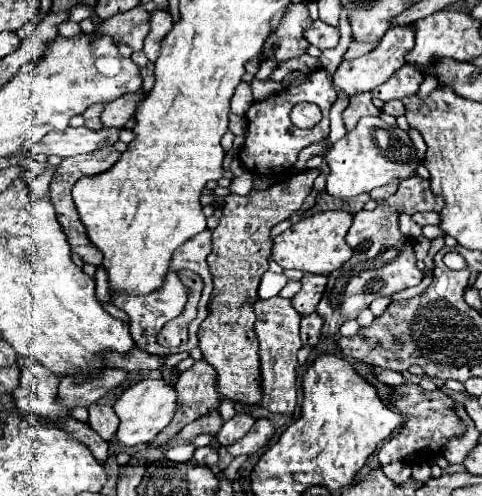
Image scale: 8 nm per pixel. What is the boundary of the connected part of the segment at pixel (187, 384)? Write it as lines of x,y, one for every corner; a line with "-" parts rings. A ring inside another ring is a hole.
196,361
188,371
184,371
176,381
176,389
180,391
180,407
172,423
154,439
154,443
168,441
184,425
202,415
218,411
222,401
216,389
216,369
206,361

